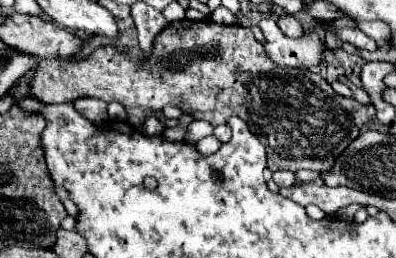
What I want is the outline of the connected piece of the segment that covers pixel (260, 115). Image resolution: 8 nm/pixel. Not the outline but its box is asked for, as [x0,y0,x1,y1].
[28,20,376,172]

